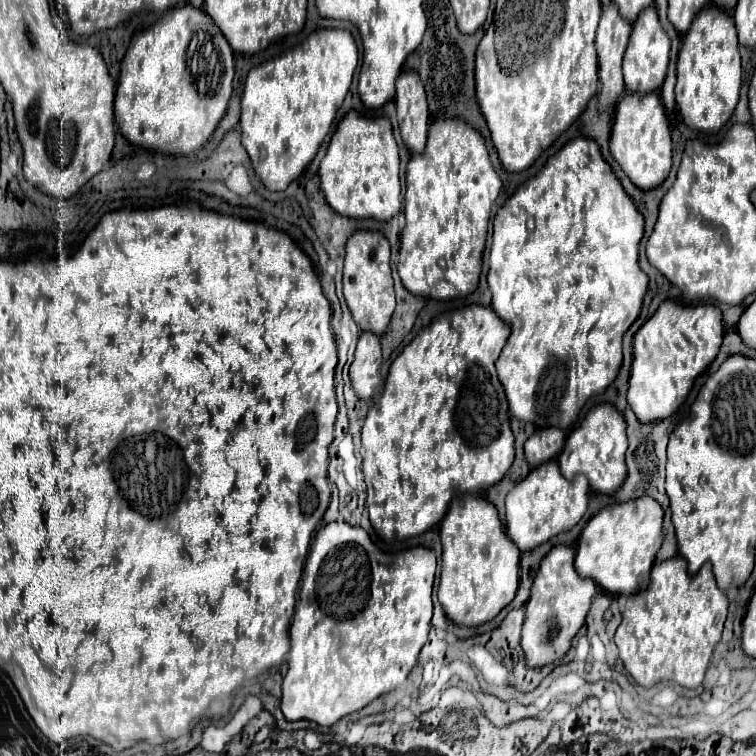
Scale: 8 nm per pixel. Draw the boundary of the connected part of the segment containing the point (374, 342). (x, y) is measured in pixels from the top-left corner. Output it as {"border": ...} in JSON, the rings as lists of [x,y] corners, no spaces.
{"border":[[[365,331],[361,333],[355,349],[355,359],[349,369],[349,377],[355,393],[361,399],[371,399],[381,385],[381,343],[379,337]]]}

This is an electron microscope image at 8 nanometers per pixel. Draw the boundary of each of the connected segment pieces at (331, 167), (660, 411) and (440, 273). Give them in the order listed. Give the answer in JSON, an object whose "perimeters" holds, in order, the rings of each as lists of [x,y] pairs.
{"perimeters":[[[[349,111],[337,125],[319,167],[321,191],[339,215],[389,221],[403,207],[399,185],[399,149],[387,117],[365,119]]],[[[664,301],[653,317],[637,331],[627,399],[643,423],[671,417],[685,401],[693,381],[715,359],[723,341],[721,309],[708,304],[681,305]]],[[[439,119],[429,125],[427,149],[407,163],[405,227],[397,271],[407,291],[431,299],[457,299],[475,291],[481,273],[491,207],[501,191],[485,139],[463,119]]]]}

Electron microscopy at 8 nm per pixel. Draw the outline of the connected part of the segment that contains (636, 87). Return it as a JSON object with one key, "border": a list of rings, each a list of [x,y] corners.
{"border":[[[647,7],[633,23],[633,33],[623,55],[623,79],[625,79],[627,91],[649,93],[649,91],[661,89],[667,73],[667,63],[669,63],[669,37],[665,35],[659,23],[657,9]]]}

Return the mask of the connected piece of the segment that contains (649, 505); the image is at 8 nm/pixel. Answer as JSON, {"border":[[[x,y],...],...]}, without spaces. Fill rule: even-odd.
{"border":[[[641,497],[603,507],[581,531],[575,569],[615,595],[631,595],[647,587],[655,555],[663,543],[663,511],[655,499]]]}

